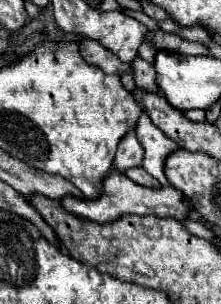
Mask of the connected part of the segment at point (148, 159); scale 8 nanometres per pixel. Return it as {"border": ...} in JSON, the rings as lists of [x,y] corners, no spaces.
{"border":[[[144,113],[140,117],[140,123],[136,125],[136,135],[138,135],[138,141],[144,147],[142,167],[154,179],[158,179],[162,183],[162,187],[170,187],[170,183],[168,183],[168,179],[164,175],[164,163],[166,163],[168,155],[178,151],[180,147],[170,137],[166,137],[156,125],[152,125],[148,115],[144,115]]]}

